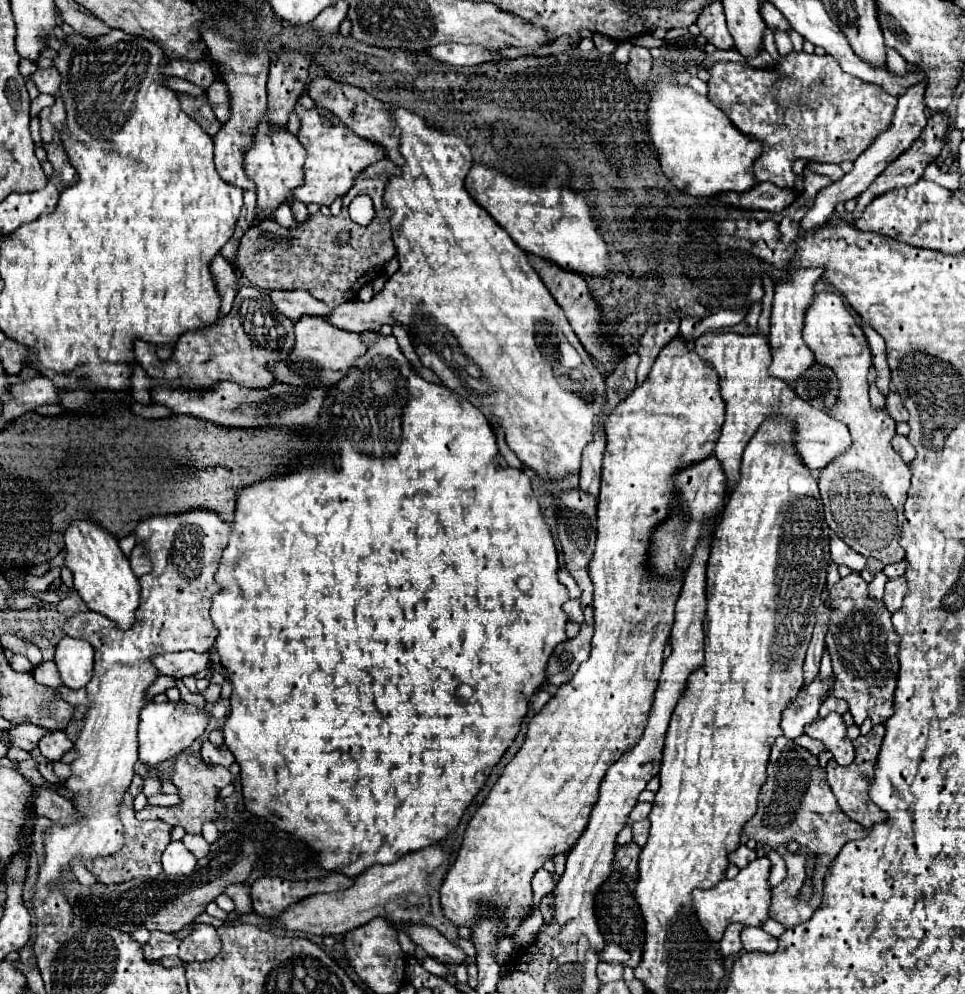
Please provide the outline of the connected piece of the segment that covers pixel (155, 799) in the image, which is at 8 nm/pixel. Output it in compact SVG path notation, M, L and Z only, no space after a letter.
M158 794L148 797L148 804L153 806L174 806L180 804L177 794Z

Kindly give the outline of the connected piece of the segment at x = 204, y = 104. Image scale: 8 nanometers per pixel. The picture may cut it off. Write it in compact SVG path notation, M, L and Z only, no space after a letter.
M180 95L180 105L182 105L182 111L188 113L190 119L194 119L210 137L214 137L218 131L220 131L220 121L216 119L214 111L210 109L210 103L208 103L208 97L206 95L200 95L200 97L190 97L190 95Z

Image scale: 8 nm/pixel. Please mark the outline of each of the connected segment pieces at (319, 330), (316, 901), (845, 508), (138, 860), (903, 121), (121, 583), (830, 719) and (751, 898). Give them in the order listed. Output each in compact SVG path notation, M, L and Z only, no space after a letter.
M302 317L296 321L296 347L290 353L288 363L278 363L270 367L278 381L292 383L298 387L324 389L336 385L346 377L350 369L356 367L356 359L366 353L366 343L358 333L348 333L334 327L326 317Z
M426 847L400 857L396 863L372 865L368 871L356 877L352 887L344 891L310 895L296 905L290 905L276 919L276 927L312 935L344 935L346 931L366 925L374 917L390 917L390 921L398 925L402 925L402 921L424 921L426 925L436 927L450 943L456 943L460 939L458 927L442 915L438 895L446 871L448 851L442 851L442 847Z
M836 293L814 295L812 307L806 313L804 341L814 351L820 365L834 369L840 391L836 405L826 409L826 413L836 421L842 421L852 435L850 449L818 471L824 519L828 527L856 553L874 557L884 565L898 563L904 559L904 549L898 541L902 533L906 493L910 489L910 467L890 445L896 435L896 423L888 411L870 409L866 377L872 365L872 355L868 341L852 313L846 309L842 297Z
M134 775L130 787L126 789L126 795L122 797L122 803L126 801L126 807L120 805L120 819L124 825L124 847L108 857L96 857L90 859L88 869L94 873L94 877L104 883L104 885L112 885L112 883L124 883L128 879L134 877L156 877L162 873L162 865L160 865L160 855L166 849L166 845L170 843L170 825L166 825L164 821L138 821L134 819L134 807L132 801L134 797L142 791L142 777Z
M924 83L914 85L914 87L910 87L910 89L898 99L898 107L896 107L896 113L894 113L894 119L892 119L890 129L888 129L886 133L882 133L882 137L878 137L878 141L874 141L874 145L870 145L870 149L866 149L866 153L862 153L862 155L854 161L854 167L852 167L850 173L846 173L840 181L834 181L830 187L826 187L826 189L822 189L822 193L818 193L818 197L814 199L814 207L806 213L806 217L804 217L802 223L800 223L800 229L802 229L802 231L810 231L810 229L816 229L818 225L824 225L824 223L832 217L836 203L858 197L862 191L868 189L868 185L870 185L894 159L898 159L906 149L910 149L910 145L920 137L922 129L926 127L924 89L926 89Z
M74 521L70 523L70 529L66 531L64 539L66 539L66 567L74 573L74 587L82 601L88 605L90 611L108 617L120 629L124 631L130 629L136 623L136 609L140 605L140 583L130 569L130 561L120 551L114 537L110 537L110 533L102 533L102 529L98 529L98 525L94 525L92 521Z
M830 713L826 719L818 719L806 727L806 735L822 741L832 751L838 765L850 765L856 757L852 741L846 737L846 723L838 713Z
M766 857L752 861L748 867L744 867L734 879L724 879L720 881L714 889L694 891L694 905L698 919L702 921L702 927L708 931L712 941L720 941L726 927L730 923L740 923L744 927L762 927L768 921L768 911L770 911L770 861Z

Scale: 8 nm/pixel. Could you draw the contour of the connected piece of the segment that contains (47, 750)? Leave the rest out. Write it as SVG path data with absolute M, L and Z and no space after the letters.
M52 731L46 737L42 737L38 749L50 763L56 763L66 751L72 749L72 741L66 737L64 731Z

